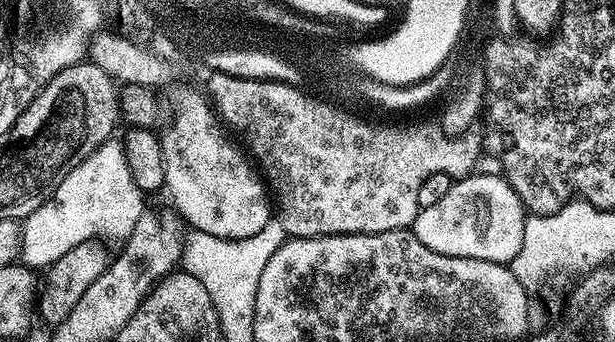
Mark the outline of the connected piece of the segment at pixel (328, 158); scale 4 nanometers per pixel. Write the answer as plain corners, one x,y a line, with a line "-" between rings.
219,73
210,77
205,88
209,102
219,120
235,136
238,134
242,138
241,146
252,156
268,184
276,218
287,236
296,239
410,229
420,210
418,194
424,177
432,177
432,173
448,173
452,181
463,179
475,174
477,167
474,166
478,158
484,155
484,135
481,130
471,129
451,137
445,130
442,132
430,123
414,123
410,128
373,127
349,115
348,110
341,106
298,93
289,82
241,79
240,76

